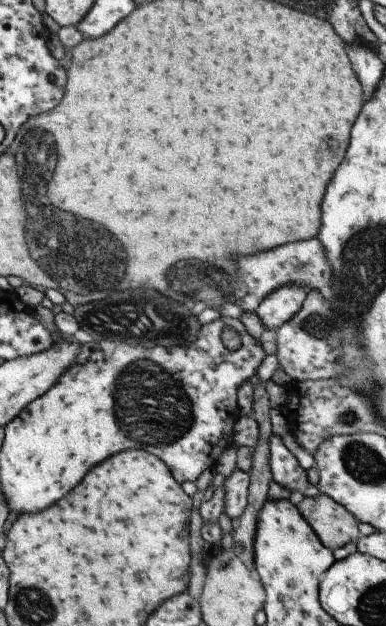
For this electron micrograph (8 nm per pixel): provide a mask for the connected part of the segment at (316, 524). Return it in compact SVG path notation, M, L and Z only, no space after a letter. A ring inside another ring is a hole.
M329 494L303 497L298 506L330 550L342 548L348 542L356 544L362 537L360 521Z

